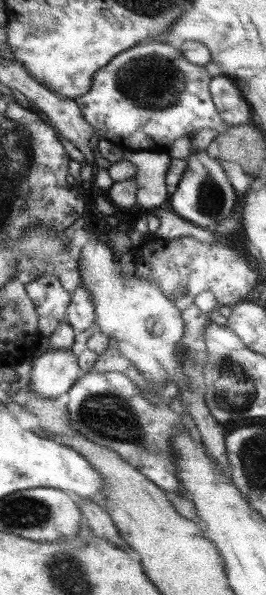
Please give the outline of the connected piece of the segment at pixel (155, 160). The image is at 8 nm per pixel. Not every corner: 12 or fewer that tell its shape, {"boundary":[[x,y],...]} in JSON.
{"boundary":[[124,150],[136,167],[136,203],[155,208],[165,199],[167,153]]}

